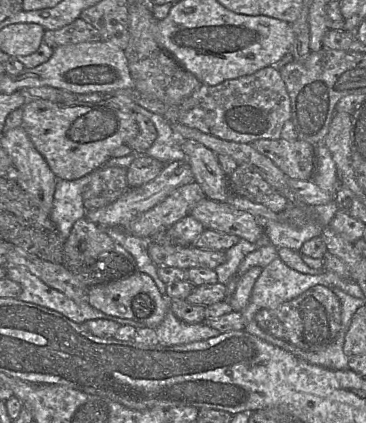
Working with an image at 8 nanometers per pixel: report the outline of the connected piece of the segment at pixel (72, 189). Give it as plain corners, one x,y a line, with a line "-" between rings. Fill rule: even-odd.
90,174
76,180
56,181
50,218
64,240
68,238
74,223
85,217
83,194
90,181

